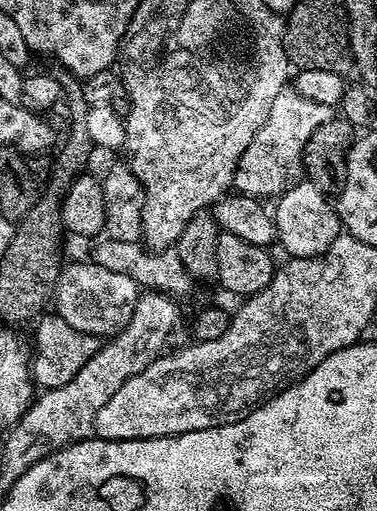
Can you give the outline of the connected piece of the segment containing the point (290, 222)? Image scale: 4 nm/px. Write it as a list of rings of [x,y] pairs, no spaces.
[[[309,180],[301,181],[295,186],[293,183],[277,199],[278,207],[273,207],[274,227],[278,233],[276,242],[279,247],[282,245],[287,250],[290,258],[319,258],[328,252],[328,248],[332,248],[344,229],[335,203],[328,195]]]

